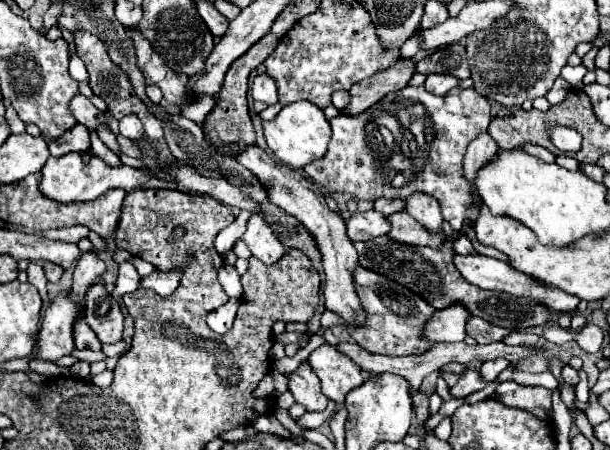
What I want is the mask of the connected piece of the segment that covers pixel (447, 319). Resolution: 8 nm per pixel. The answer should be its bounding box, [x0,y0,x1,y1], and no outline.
[423,307,469,343]

